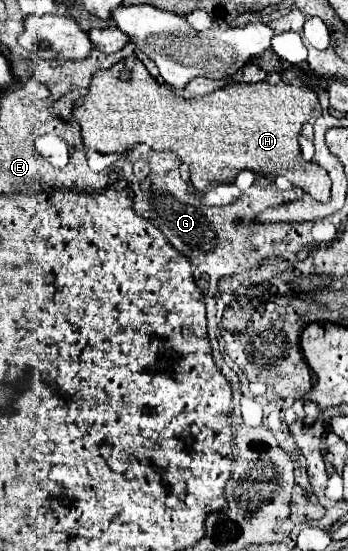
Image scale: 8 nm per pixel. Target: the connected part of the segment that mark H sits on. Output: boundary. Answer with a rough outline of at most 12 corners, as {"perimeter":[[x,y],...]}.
{"perimeter":[[135,55],[73,109],[85,149],[137,143],[189,165],[197,191],[247,169],[331,199],[303,159],[317,93],[233,83],[199,99]]}

